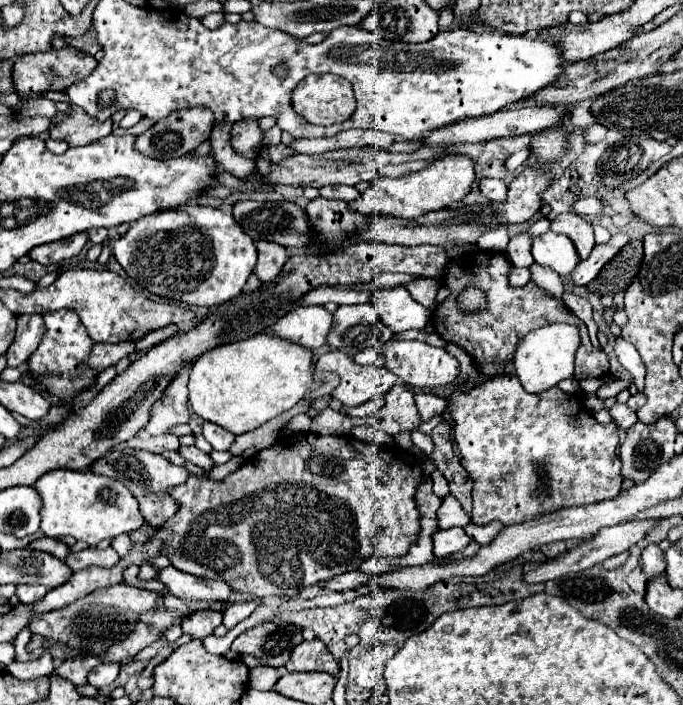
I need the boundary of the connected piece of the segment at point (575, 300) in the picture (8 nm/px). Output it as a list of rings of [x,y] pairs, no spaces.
[[[564,294],[562,296],[564,304],[570,308],[572,314],[576,314],[586,326],[588,326],[588,333],[590,341],[595,348],[601,349],[601,345],[598,341],[598,326],[596,322],[592,320],[592,306],[588,300],[584,300],[582,296],[574,296],[574,294]]]

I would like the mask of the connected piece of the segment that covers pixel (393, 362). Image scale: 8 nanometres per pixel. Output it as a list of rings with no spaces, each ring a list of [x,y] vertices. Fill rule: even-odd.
[[[390,340],[382,350],[386,356],[386,368],[390,372],[394,372],[402,384],[408,384],[414,388],[444,386],[444,384],[454,382],[460,374],[456,358],[452,358],[444,348],[436,348],[436,346],[430,346],[420,340],[404,340],[404,342]]]

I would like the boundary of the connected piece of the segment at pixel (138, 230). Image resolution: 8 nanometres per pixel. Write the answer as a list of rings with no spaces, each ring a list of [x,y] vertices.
[[[184,204],[136,220],[112,248],[124,272],[148,292],[190,306],[220,306],[236,298],[256,266],[254,240],[240,230],[232,214]]]

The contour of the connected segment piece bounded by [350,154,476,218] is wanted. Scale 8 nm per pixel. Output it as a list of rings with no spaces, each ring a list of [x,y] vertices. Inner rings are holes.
[[[446,154],[424,166],[414,174],[404,174],[398,178],[378,178],[374,180],[358,200],[350,202],[354,212],[362,214],[388,214],[388,216],[402,216],[402,218],[418,218],[432,210],[442,210],[452,202],[462,200],[470,190],[472,182],[476,180],[474,174],[474,160],[468,154]]]

